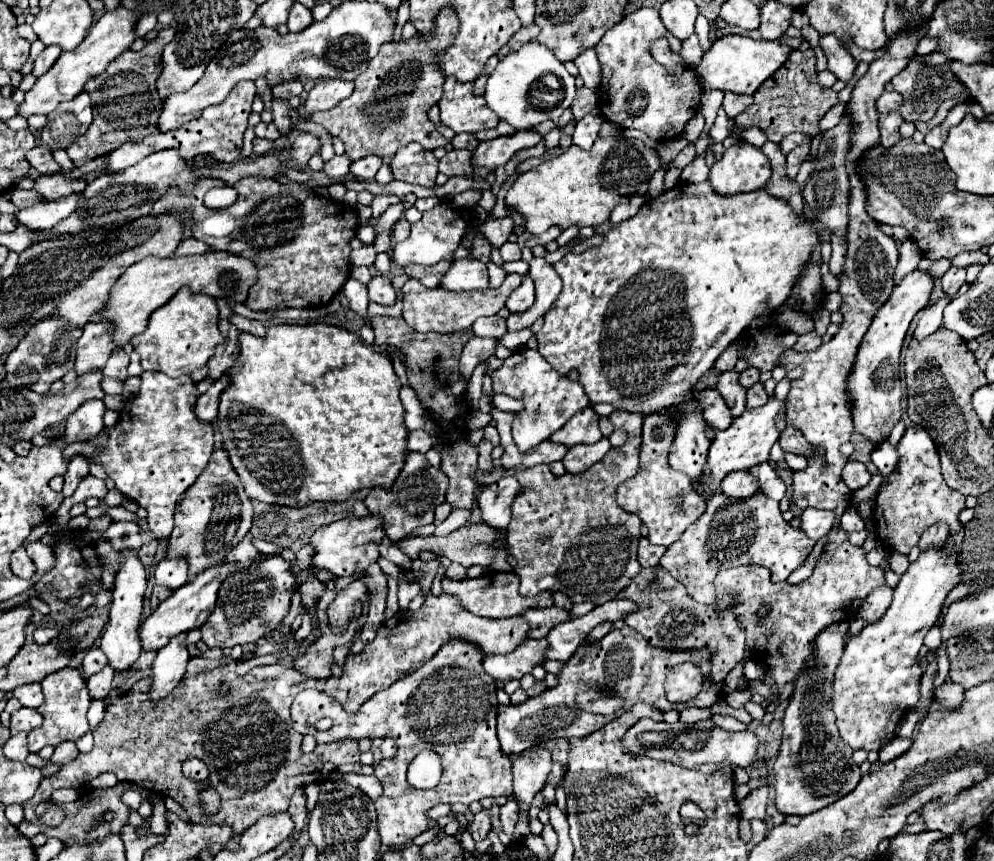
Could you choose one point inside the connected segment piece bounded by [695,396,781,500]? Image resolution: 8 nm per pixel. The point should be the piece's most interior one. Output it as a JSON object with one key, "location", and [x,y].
{"location":[746,443]}

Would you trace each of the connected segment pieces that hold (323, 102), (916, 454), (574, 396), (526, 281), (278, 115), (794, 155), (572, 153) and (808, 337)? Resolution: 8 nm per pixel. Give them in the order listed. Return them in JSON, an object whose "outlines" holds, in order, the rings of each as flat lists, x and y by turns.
{"outlines":[[[323,78,309,92,309,98,305,100,303,108,307,114,315,110,331,110,341,100,349,98,351,92,353,92,353,82,347,82,343,78]],[[921,426,907,428,901,442,897,444,897,450,901,454,901,462,897,474,891,476,891,482,879,492,875,500,873,526,879,540,885,542,883,546,901,554,909,554,909,550,917,546,923,530,937,520,947,520,951,534,957,534,963,528,957,516,965,508,965,496,945,484,937,446]],[[521,348,513,356,509,356,499,370,491,374,493,392,513,396,525,404,525,410,519,412,513,420,513,440,521,452,529,450,531,446,541,444,553,432,557,432,575,412,589,406,587,394,579,382,573,382,565,376,559,376,547,360,537,350]],[[523,276,523,284,519,286,519,290,515,290,509,300,507,300,507,308,511,312,525,312,533,306,535,302,535,286,531,276]],[[273,100,273,124,281,134,291,132,291,118,289,118,289,102,287,100]],[[801,144,801,146,797,146,797,148,793,148,793,150,789,152,789,156,787,156,787,176,789,176,791,180,797,176,803,160,805,160,807,154,809,154,809,148,811,148,811,144]],[[609,136,609,138,597,138,593,148,581,150,579,146,571,146,565,154,551,158,547,162,541,162,537,168,521,174,511,190,507,192,505,204,513,206,519,214,527,218,527,232,531,234,543,234,549,226,559,226,561,230,567,230,569,226,599,226,605,220,609,220,613,208,621,202,629,202,633,196,643,196,649,188,651,176,661,168,659,156,655,148,649,148,643,144,643,140,631,140,625,136]],[[809,332,809,334,799,336,799,340,795,342,793,350,797,350,797,352,803,352,803,350,815,350,815,348,819,348,821,344,823,344,823,336,819,336,817,332]]]}

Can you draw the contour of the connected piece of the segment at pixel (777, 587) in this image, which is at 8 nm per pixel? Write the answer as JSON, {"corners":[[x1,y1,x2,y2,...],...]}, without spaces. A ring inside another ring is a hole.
{"corners":[[837,522,827,536,829,536,829,544,825,546,813,574,795,586,787,582,773,584,769,580,767,568,763,566,737,566,737,568,723,570,715,577,717,596,721,598,717,602,717,608,739,612,739,620,743,620,743,628,747,628,747,646,761,652,761,656,765,656,767,652,765,656,765,666,769,668,767,680,749,682,749,690,753,694,761,694,765,700,777,698,777,694,771,694,773,686,777,686,779,690,783,688,783,684,795,680,805,660,813,652,815,634,819,634,831,622,851,618,861,608,867,594,877,586,885,584,883,570,869,566,869,562,865,560,865,550,861,546,853,546,847,540,847,532,839,530],[727,588,735,588,741,592,741,602,737,606,729,604,729,596,725,596],[763,604,771,606,771,612,761,622,757,622,757,610]]}

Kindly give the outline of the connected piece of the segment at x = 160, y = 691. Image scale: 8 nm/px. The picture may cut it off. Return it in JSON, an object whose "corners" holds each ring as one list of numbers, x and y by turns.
{"corners":[[187,632,171,638,169,644,157,652,157,658,153,662,155,678,151,686,153,700,161,700,175,690,175,686,183,680,189,658,191,656,187,652]]}

